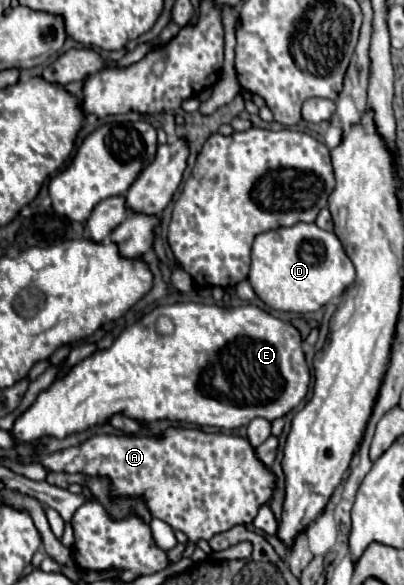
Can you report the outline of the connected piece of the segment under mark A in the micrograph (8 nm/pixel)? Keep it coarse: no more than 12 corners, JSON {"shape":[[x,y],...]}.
{"shape":[[94,434],[40,458],[110,480],[198,540],[252,524],[276,476],[248,438]]}

